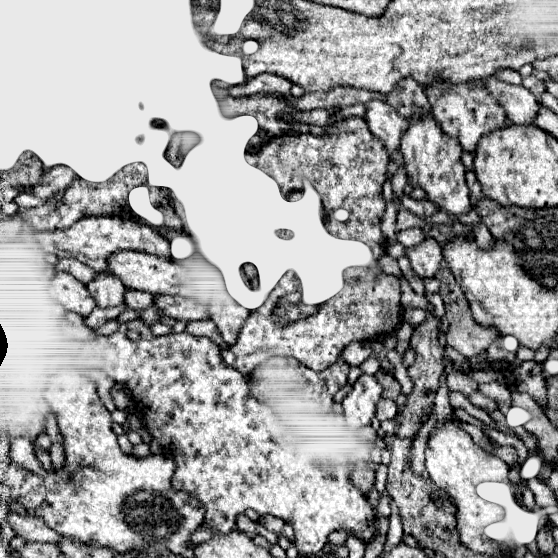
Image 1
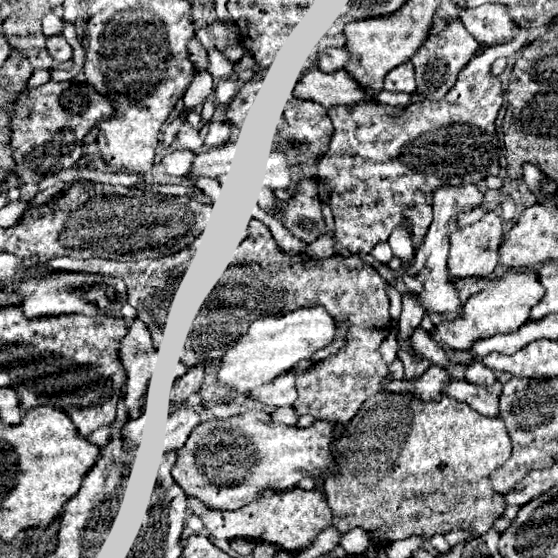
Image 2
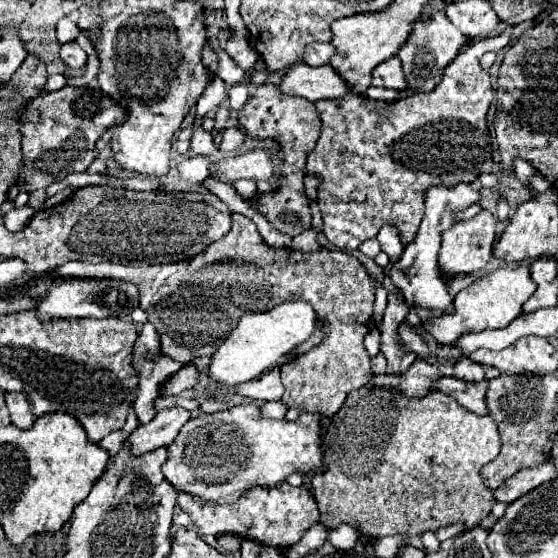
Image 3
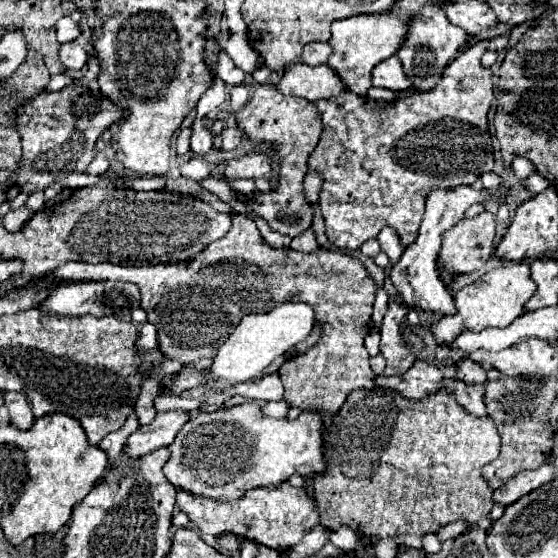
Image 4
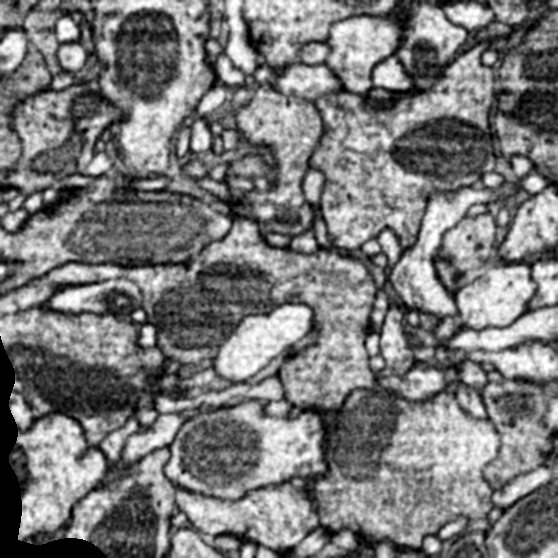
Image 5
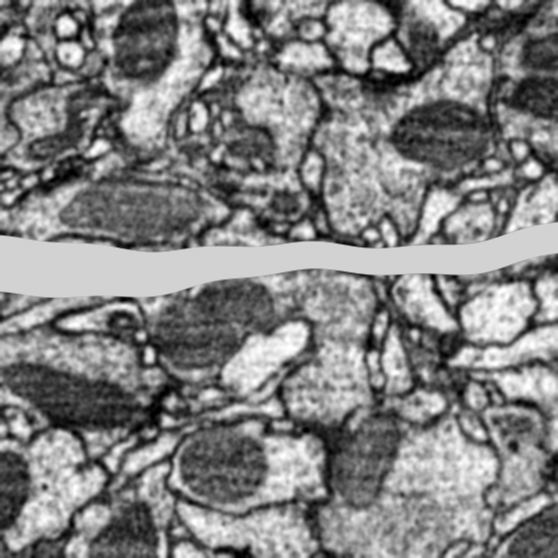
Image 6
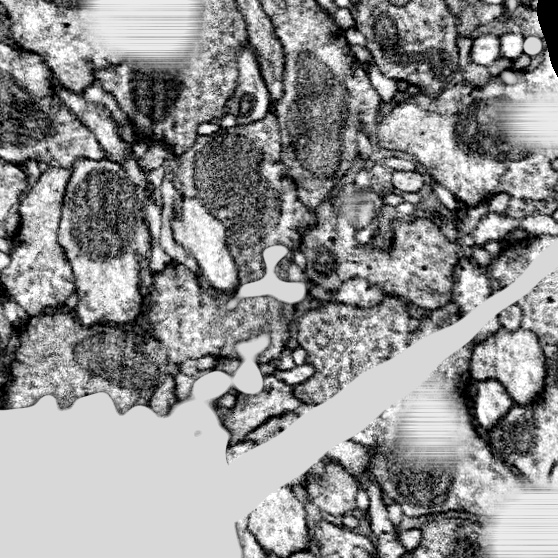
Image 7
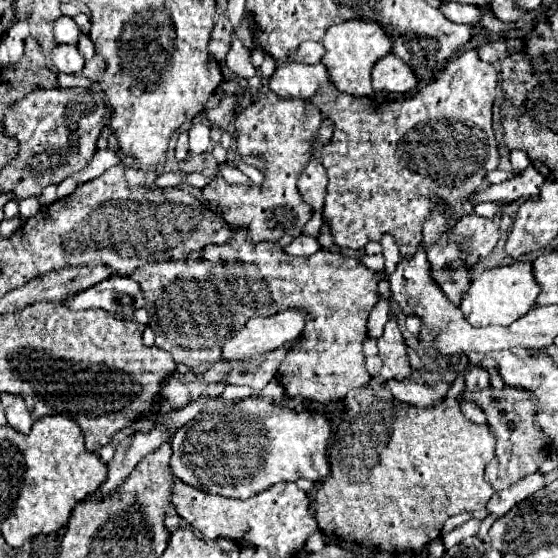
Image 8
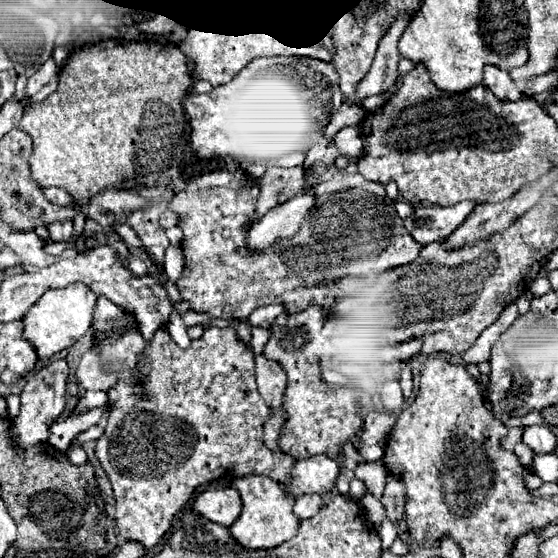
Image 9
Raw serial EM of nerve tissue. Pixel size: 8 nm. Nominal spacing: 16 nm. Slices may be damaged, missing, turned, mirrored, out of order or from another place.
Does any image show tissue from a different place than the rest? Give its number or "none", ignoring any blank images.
1

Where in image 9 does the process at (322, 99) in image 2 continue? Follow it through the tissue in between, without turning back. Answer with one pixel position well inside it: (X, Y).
(318, 473)

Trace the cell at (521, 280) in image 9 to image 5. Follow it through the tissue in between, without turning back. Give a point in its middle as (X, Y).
(109, 222)

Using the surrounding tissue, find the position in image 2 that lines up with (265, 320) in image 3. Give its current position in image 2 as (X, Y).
(279, 326)

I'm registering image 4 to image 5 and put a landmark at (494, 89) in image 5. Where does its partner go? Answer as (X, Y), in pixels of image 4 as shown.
(494, 89)

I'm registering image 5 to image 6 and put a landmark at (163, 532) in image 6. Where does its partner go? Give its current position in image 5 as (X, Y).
(162, 522)

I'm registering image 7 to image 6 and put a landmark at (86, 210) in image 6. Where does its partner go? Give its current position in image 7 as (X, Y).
(313, 75)

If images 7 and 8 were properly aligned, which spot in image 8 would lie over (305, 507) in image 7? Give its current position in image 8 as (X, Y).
(489, 267)

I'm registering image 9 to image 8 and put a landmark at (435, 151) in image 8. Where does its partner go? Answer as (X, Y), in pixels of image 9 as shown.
(160, 442)

